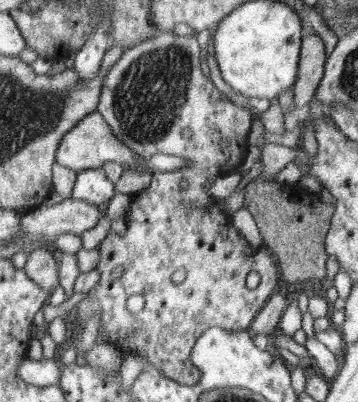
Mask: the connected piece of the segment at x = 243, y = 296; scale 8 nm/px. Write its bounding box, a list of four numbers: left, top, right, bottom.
[74,31,279,386]

